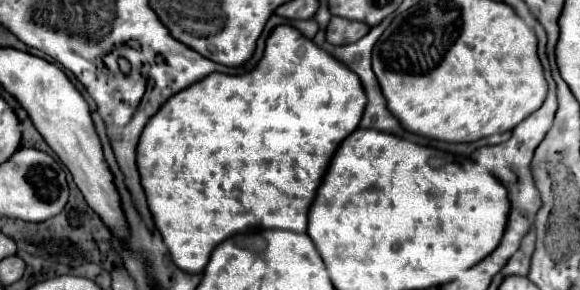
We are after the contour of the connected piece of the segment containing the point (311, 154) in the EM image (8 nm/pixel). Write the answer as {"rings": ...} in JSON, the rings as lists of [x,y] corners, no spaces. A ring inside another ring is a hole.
{"rings":[[[279,25],[273,29],[271,37],[267,39],[265,55],[257,69],[242,75],[214,72],[211,73],[211,77],[205,77],[203,81],[197,81],[195,85],[191,85],[191,89],[185,89],[183,93],[177,93],[175,97],[171,97],[171,101],[167,101],[167,105],[159,109],[159,113],[151,119],[151,125],[147,125],[147,129],[143,131],[143,137],[139,141],[137,161],[139,161],[139,173],[147,193],[149,209],[153,213],[157,229],[163,235],[165,245],[169,247],[169,253],[175,265],[179,265],[179,269],[187,269],[187,273],[201,273],[211,257],[211,251],[221,241],[245,229],[287,229],[295,233],[307,231],[307,213],[325,177],[325,171],[337,147],[341,145],[341,141],[359,127],[365,105],[367,105],[367,95],[363,91],[361,79],[357,77],[357,73],[351,73],[351,69],[345,63],[337,61],[333,55],[329,55],[325,49],[315,45],[311,39],[307,39],[299,29],[291,25]]]}

